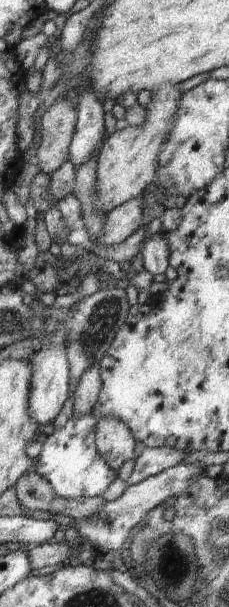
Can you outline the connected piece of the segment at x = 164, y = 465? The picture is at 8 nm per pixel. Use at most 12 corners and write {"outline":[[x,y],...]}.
{"outline":[[145,448],[126,486],[178,466],[187,453]]}

